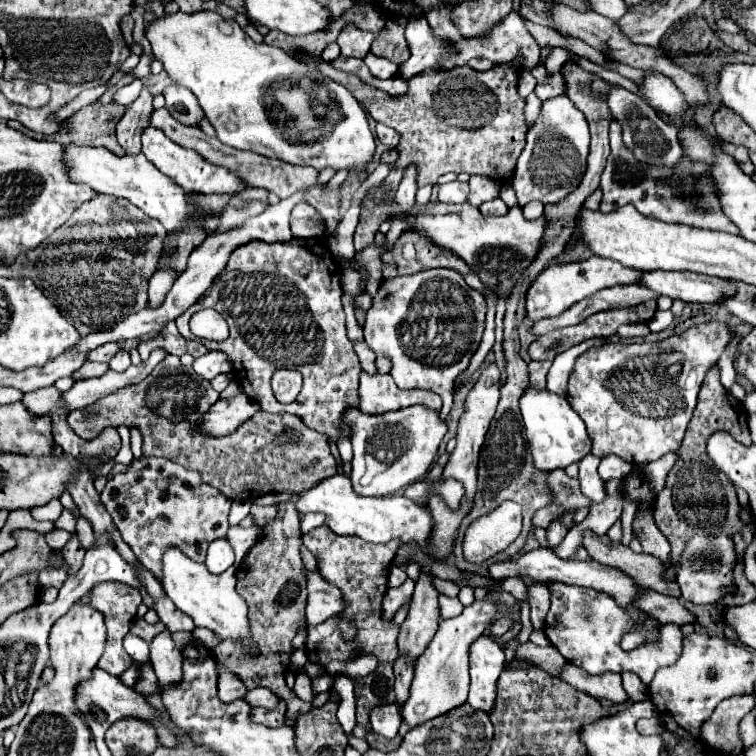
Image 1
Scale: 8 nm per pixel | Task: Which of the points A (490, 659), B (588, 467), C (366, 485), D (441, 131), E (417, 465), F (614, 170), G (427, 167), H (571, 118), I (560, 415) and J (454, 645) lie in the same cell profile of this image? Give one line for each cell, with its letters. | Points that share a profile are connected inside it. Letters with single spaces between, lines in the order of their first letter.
A
B
C E
D G
F
H
I
J

